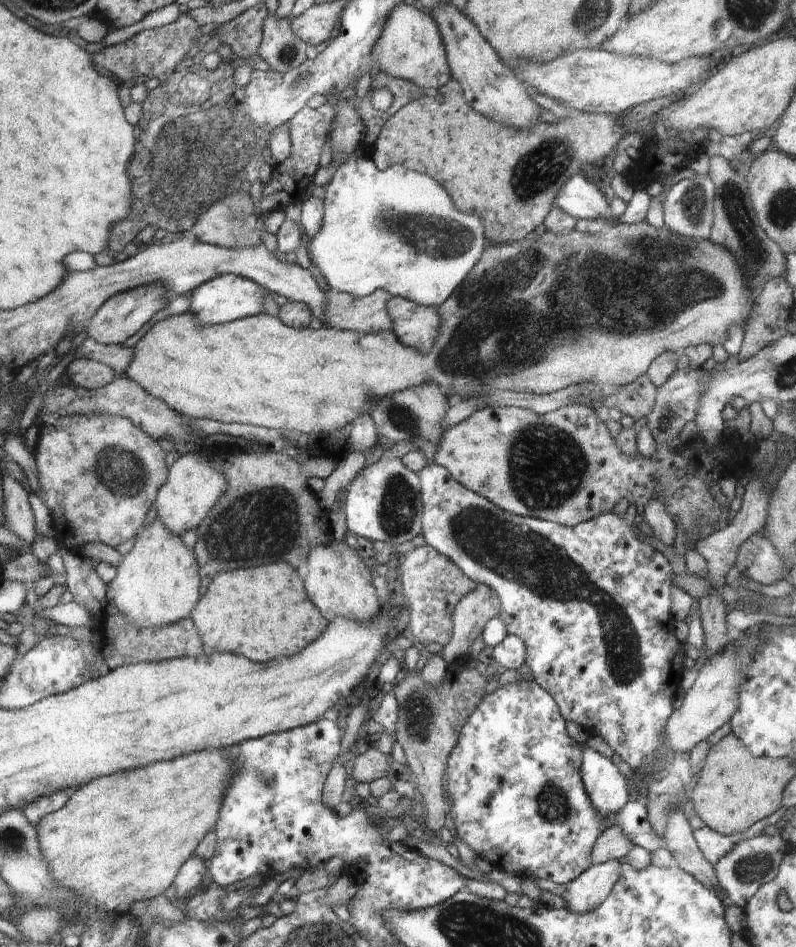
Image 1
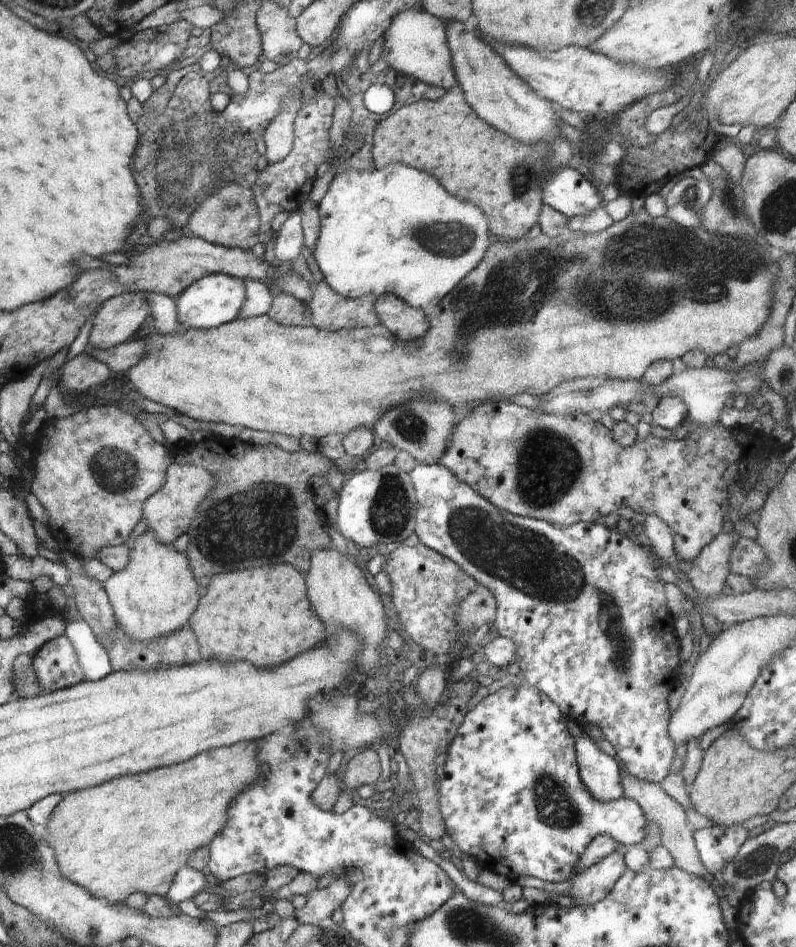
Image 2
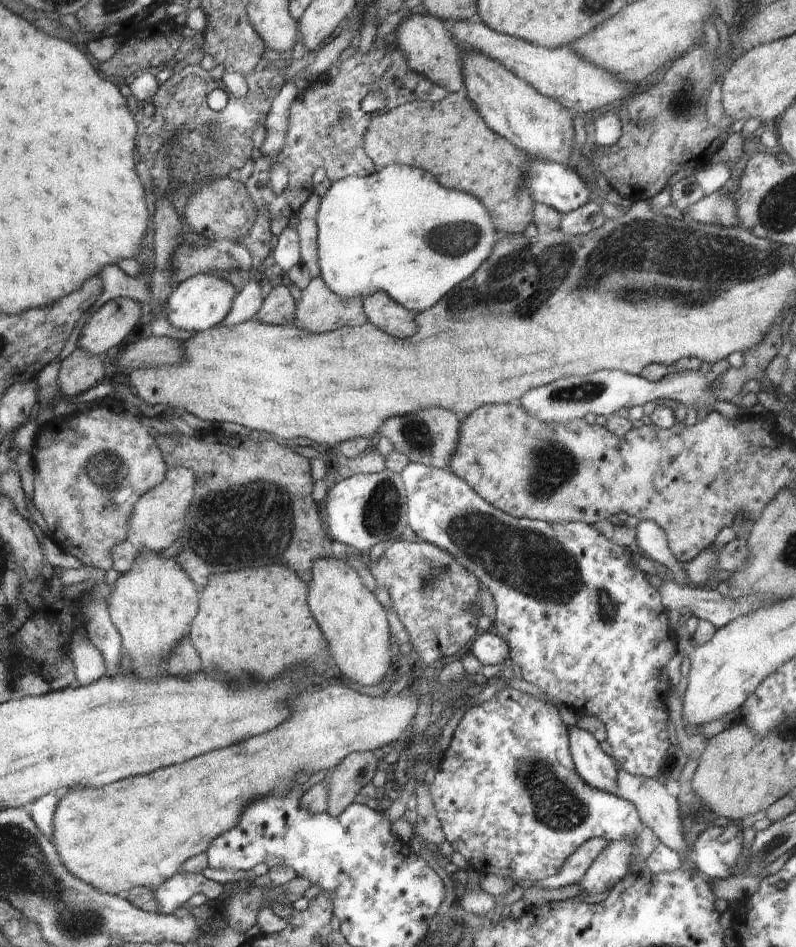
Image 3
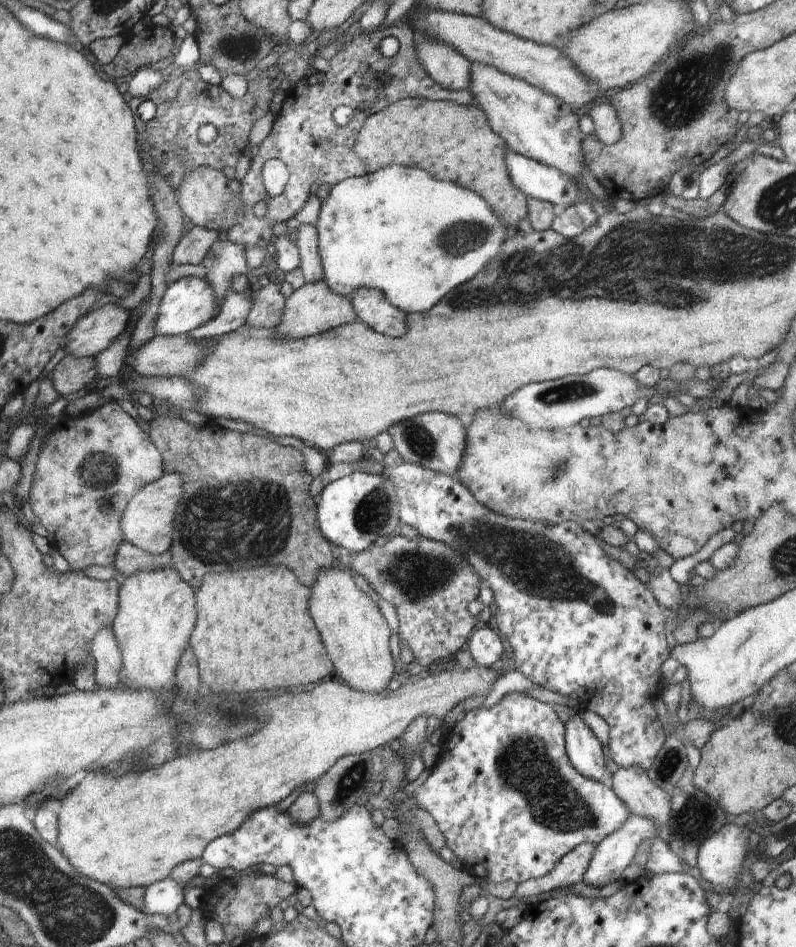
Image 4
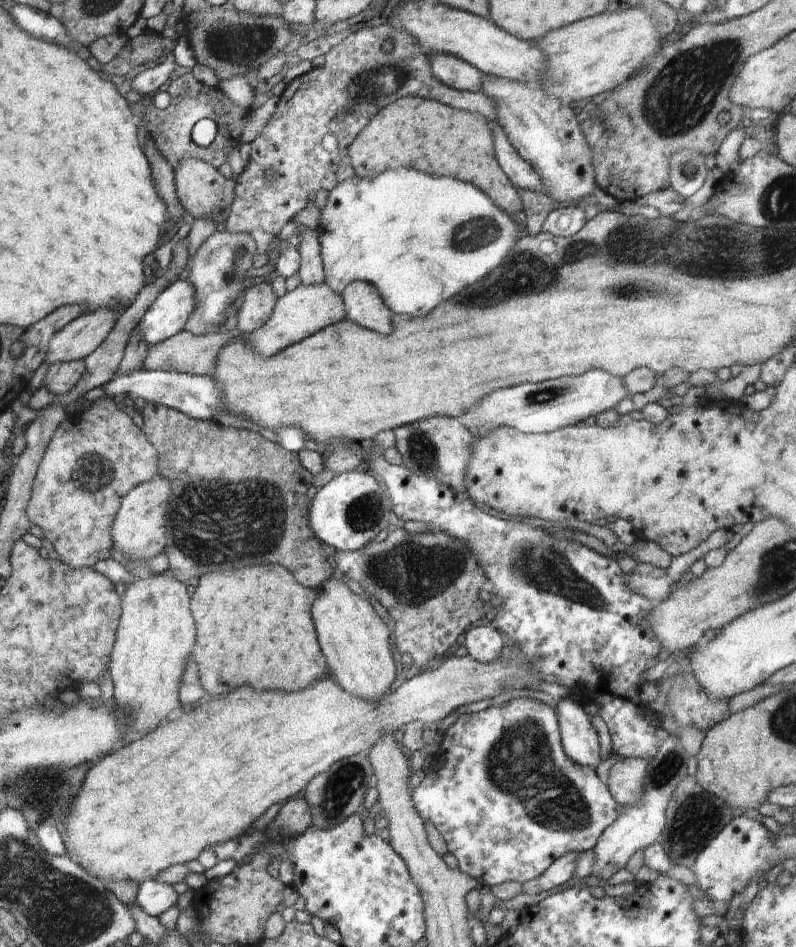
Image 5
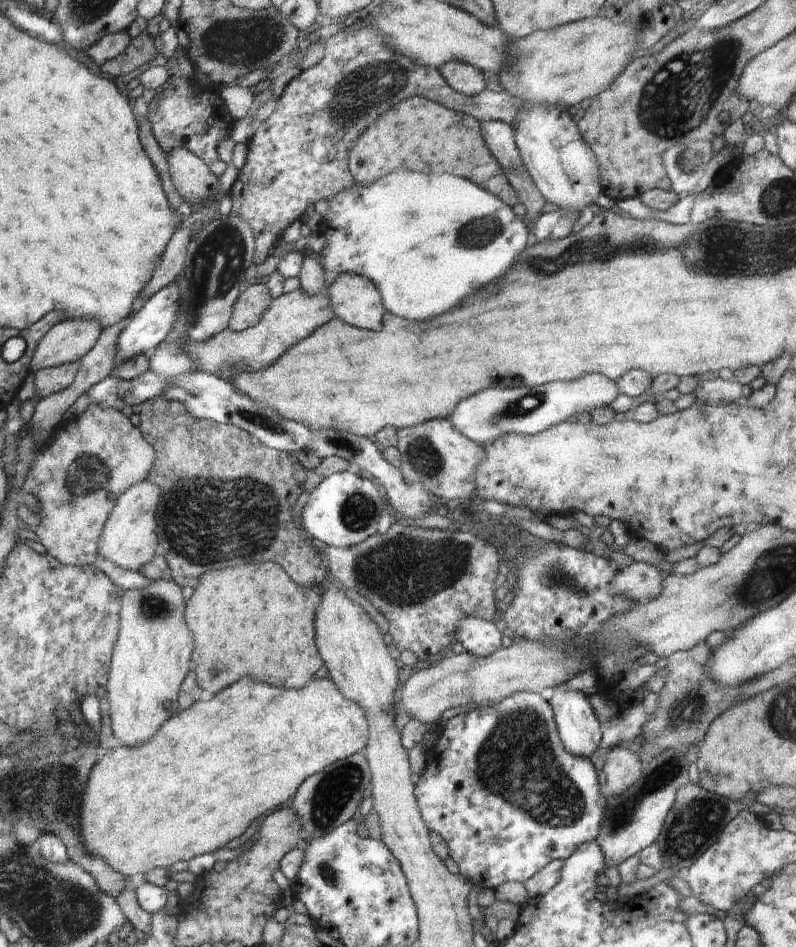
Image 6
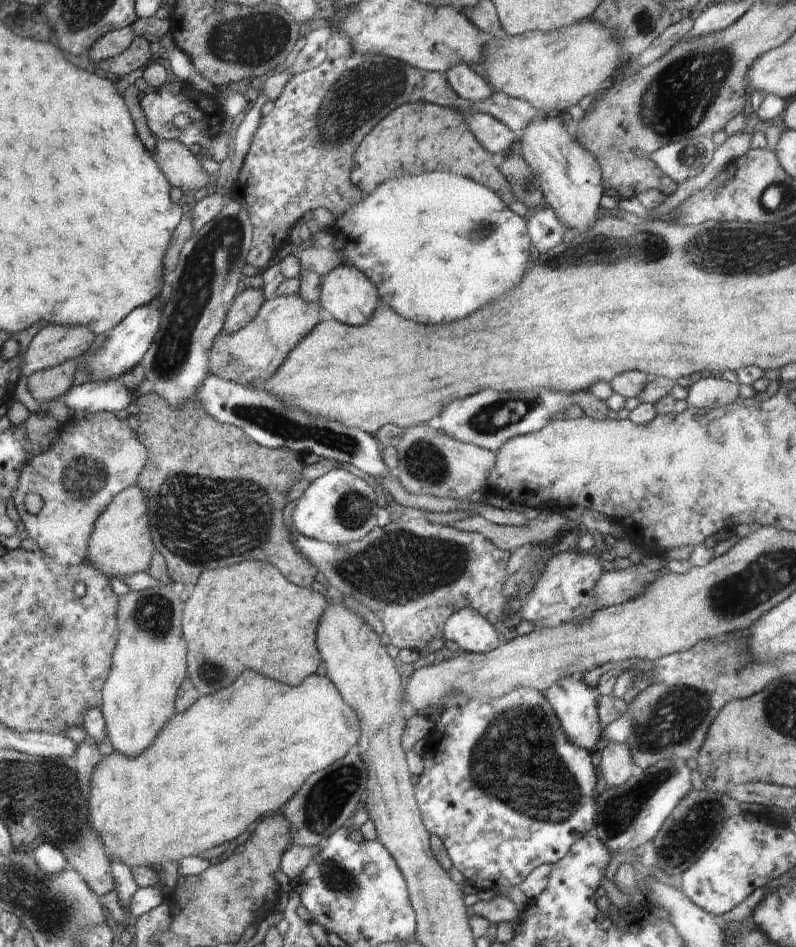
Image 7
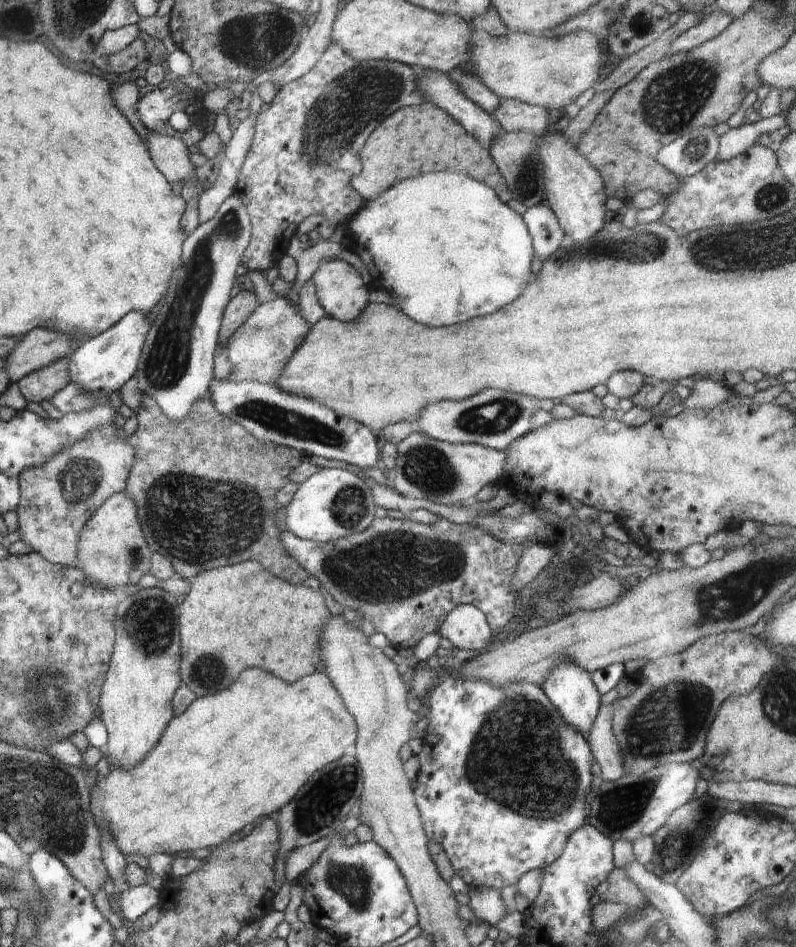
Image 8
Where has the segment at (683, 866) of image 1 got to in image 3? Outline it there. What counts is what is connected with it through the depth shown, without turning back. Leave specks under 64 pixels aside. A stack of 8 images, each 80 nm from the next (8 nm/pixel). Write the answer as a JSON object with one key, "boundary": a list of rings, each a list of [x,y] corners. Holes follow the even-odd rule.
{"boundary":[[[622,770],[618,774],[618,787],[616,795],[619,798],[625,799],[627,802],[632,802],[637,808],[638,815],[645,827],[650,828],[661,844],[672,848],[681,855],[681,858],[688,858],[694,861],[693,852],[690,852],[690,844],[686,840],[685,832],[683,831],[682,821],[680,820],[680,808],[678,808],[678,800],[667,792],[663,784],[660,784],[656,779],[643,778],[636,774],[629,774]]]}

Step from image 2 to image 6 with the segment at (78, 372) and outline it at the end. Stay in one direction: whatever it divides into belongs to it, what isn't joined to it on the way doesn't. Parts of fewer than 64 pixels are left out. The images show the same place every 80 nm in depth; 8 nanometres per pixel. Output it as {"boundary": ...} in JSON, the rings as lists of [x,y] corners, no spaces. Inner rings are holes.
{"boundary":[[[66,363],[58,367],[39,369],[34,372],[36,397],[42,399],[53,393],[60,393],[72,385],[78,372],[78,363]]]}

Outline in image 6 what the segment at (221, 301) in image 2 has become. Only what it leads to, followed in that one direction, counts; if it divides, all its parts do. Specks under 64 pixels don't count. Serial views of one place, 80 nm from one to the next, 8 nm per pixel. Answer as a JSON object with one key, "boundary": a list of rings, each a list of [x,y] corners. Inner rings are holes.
{"boundary":[[[174,283],[167,285],[165,288],[160,288],[156,294],[152,294],[144,306],[133,312],[130,322],[122,328],[120,336],[118,336],[118,346],[116,346],[116,364],[122,362],[122,360],[128,360],[128,358],[134,358],[134,356],[148,356],[150,352],[154,351],[156,346],[161,345],[166,336],[173,330],[174,322],[177,322],[178,317],[178,286],[174,286]]]}

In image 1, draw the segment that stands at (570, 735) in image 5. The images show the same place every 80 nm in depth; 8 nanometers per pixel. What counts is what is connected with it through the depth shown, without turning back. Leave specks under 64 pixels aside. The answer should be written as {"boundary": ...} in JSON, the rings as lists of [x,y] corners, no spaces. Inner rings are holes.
{"boundary":[[[586,743],[582,744],[582,759],[585,760],[585,765],[581,766],[581,779],[584,780],[593,806],[606,819],[613,820],[626,806],[626,802],[632,800],[626,788],[626,778],[608,758],[590,750]]]}

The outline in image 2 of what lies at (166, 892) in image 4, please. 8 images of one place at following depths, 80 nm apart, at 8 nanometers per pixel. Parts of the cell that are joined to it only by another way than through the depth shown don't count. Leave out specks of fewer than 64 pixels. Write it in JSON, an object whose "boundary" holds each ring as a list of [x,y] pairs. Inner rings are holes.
{"boundary":[[[188,864],[179,871],[170,886],[169,893],[164,898],[177,908],[180,902],[196,897],[203,889],[206,889],[220,898],[225,895],[220,887],[209,888],[210,882],[206,881],[205,875],[200,870],[194,870]]]}

